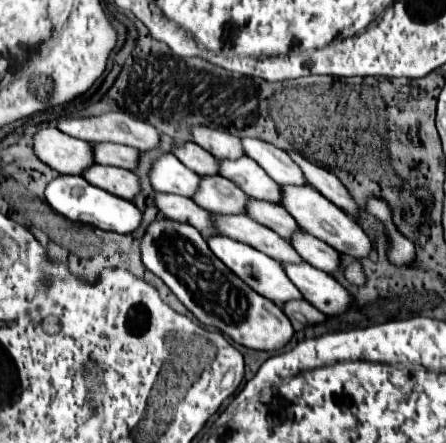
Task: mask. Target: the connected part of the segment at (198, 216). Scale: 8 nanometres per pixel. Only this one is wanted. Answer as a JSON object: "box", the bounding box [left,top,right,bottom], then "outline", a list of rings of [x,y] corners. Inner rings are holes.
{"box":[155,193,217,233],"outline":[[[155,193],[155,205],[157,209],[175,221],[185,221],[195,225],[201,233],[217,233],[211,227],[211,213],[201,209],[193,199],[189,197],[175,197],[171,193]]]}

